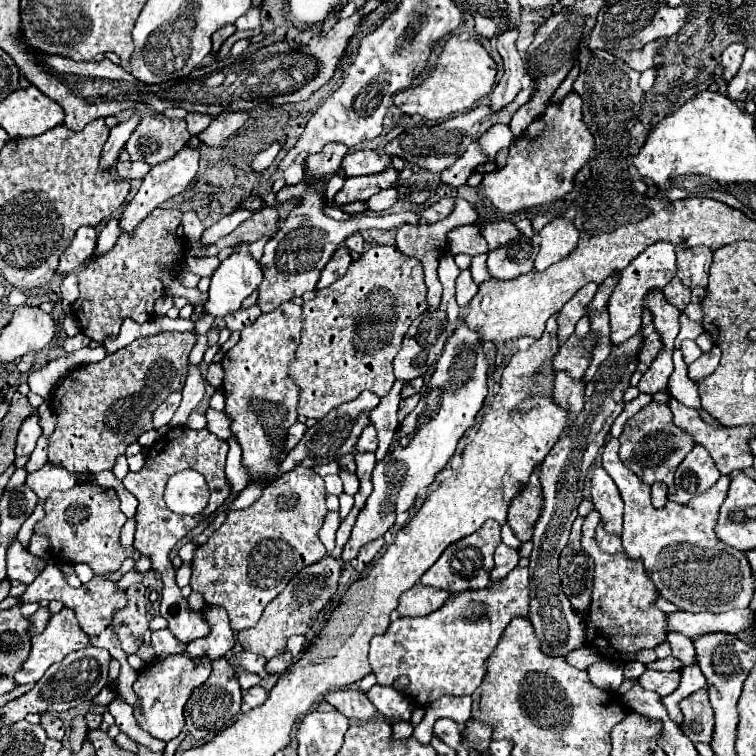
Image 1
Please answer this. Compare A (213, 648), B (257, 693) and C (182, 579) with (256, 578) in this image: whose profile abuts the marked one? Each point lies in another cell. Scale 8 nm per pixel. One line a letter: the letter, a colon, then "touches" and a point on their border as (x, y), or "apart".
A: touches (227, 614)
B: apart
C: touches (191, 573)

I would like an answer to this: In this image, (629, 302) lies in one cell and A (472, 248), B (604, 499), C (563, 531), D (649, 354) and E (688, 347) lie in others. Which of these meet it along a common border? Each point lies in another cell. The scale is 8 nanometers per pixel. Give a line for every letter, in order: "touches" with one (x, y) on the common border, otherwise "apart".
A: apart
B: apart
C: touches (627, 339)
D: touches (641, 319)
E: apart

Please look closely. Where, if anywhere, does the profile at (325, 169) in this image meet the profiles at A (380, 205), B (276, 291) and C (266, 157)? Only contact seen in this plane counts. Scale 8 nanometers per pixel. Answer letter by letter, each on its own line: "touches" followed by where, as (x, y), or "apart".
A: apart
B: touches (315, 179)
C: apart

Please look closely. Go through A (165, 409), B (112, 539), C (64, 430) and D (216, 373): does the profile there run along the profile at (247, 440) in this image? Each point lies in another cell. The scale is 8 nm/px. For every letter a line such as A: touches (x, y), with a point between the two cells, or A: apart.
A: apart
B: apart
C: apart
D: touches (223, 372)

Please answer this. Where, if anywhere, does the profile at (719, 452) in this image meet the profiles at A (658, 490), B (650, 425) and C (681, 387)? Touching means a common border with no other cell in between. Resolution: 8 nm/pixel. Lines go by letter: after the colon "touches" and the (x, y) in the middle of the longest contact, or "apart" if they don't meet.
A: apart
B: touches (678, 426)
C: touches (683, 404)

